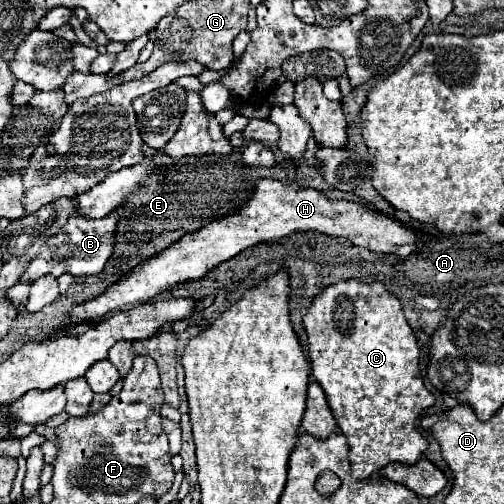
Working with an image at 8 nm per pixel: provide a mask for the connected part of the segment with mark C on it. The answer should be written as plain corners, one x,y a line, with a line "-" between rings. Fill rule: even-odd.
347,279
327,285
305,313
305,331
311,357
311,373
323,387
327,403
335,415
341,433
347,437
351,475
355,479
369,479
389,463
413,465
427,449
427,441
415,429
419,413
435,403
435,397
425,389
419,371
417,339
403,315
399,299
385,289
381,281
361,283
-
343,283
349,289
343,289

